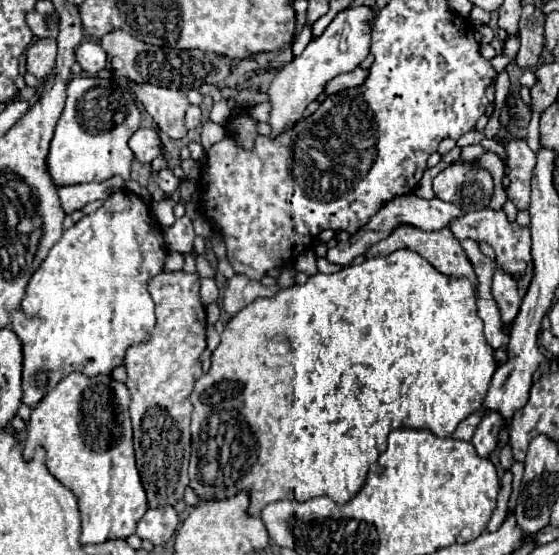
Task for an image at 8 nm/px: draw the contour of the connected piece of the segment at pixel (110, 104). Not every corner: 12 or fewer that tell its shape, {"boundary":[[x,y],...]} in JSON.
{"boundary":[[73,77],[49,145],[57,187],[129,177],[141,113],[117,79]]}

